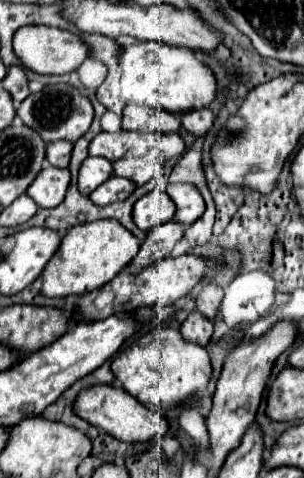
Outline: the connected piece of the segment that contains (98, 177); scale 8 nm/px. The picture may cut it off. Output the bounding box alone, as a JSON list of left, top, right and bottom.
[78,157,112,195]

